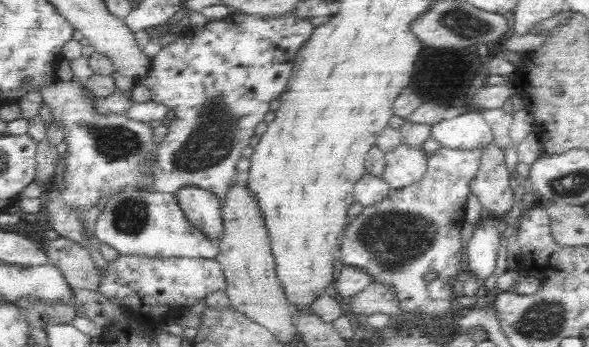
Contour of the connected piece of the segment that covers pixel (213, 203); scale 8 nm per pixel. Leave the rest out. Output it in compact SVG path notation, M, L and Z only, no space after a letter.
M188 186L176 192L187 220L207 239L220 242L224 235L222 200L212 192Z

